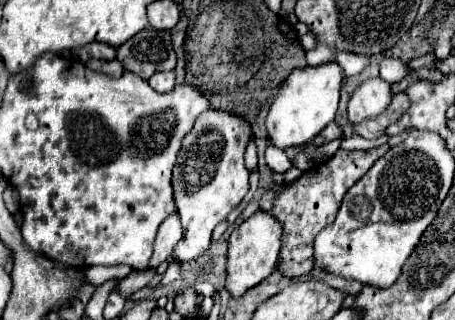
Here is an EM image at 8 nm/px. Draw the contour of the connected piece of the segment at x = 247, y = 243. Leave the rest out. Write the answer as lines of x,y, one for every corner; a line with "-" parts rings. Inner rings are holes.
264,211
254,213
232,231
228,239
228,263
226,263
226,273
228,273
226,291
230,293
230,297
236,297
236,299
242,297
248,289
262,283
276,269
280,239
282,239
280,223
276,223
276,219
272,219
272,215

